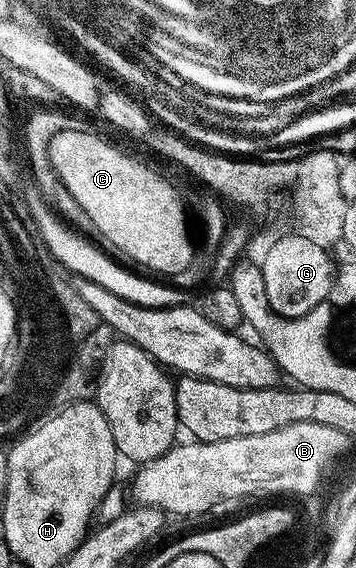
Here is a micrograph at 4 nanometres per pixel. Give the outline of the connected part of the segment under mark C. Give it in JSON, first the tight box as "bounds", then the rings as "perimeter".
{"bounds":[49,128,194,276],"perimeter":[[[79,128],[61,130],[54,136],[49,145],[49,159],[65,190],[71,192],[79,208],[87,212],[94,231],[111,240],[117,250],[131,256],[131,260],[139,260],[139,264],[151,272],[158,270],[169,276],[194,265],[193,242],[185,223],[187,210],[183,198],[173,191],[167,179],[128,158],[99,135]]]}

